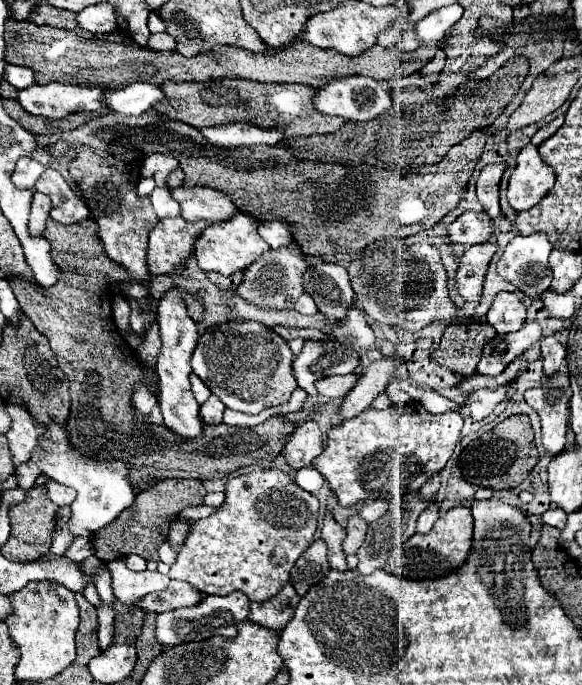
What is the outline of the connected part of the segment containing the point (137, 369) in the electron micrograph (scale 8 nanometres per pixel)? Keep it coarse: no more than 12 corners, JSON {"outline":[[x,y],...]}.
{"outline":[[46,222],[64,274],[10,278],[70,380],[66,430],[132,486],[270,464],[296,424],[136,420],[148,370],[114,326],[98,222]]}

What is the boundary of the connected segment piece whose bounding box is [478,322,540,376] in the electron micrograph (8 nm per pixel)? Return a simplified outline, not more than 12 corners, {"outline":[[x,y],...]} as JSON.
{"outline":[[538,322],[494,336],[482,350],[478,372],[500,374],[540,340]]}

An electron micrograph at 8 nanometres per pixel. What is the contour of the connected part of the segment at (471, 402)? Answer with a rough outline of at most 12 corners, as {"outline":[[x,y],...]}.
{"outline":[[508,386],[476,390],[462,406],[472,420],[484,420],[506,398]]}

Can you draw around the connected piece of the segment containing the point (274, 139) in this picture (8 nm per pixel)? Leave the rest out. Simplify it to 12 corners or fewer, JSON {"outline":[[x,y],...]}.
{"outline":[[244,122],[200,130],[220,148],[276,146],[282,132]]}

